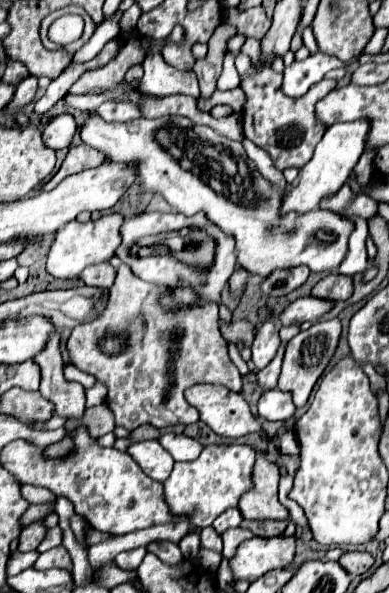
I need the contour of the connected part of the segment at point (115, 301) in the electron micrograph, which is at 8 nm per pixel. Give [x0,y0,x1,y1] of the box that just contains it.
[68,264,242,430]

